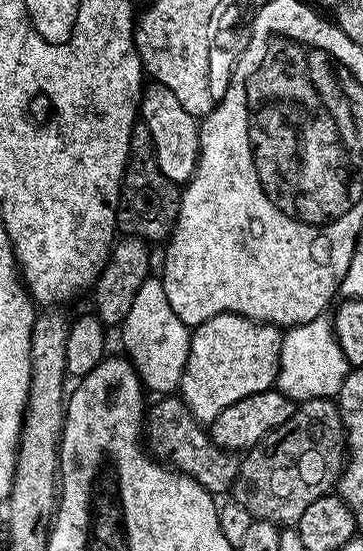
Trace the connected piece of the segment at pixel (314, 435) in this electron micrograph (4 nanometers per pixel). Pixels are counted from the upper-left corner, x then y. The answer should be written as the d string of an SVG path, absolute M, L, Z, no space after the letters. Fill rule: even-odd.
M320 397L302 401L294 408L287 423L275 427L275 431L268 433L240 458L237 478L231 490L232 500L247 507L249 514L258 521L269 521L278 527L296 526L299 515L303 515L315 499L326 496L336 486L346 460L347 446L343 440L341 413L337 410L336 400Z

